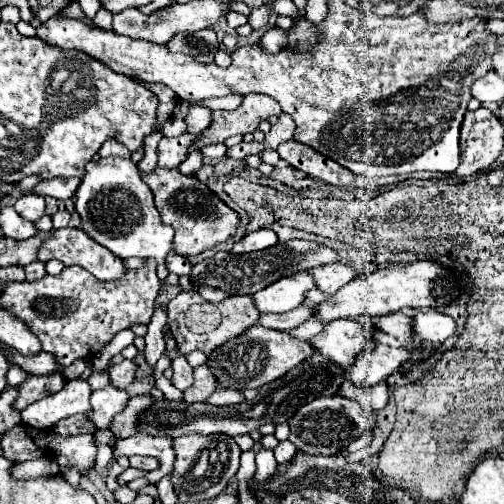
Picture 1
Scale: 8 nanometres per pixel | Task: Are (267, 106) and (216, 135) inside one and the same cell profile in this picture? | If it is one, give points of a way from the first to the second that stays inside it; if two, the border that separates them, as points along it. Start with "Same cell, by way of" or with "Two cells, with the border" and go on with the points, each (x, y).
Same cell, by way of (241, 120)

